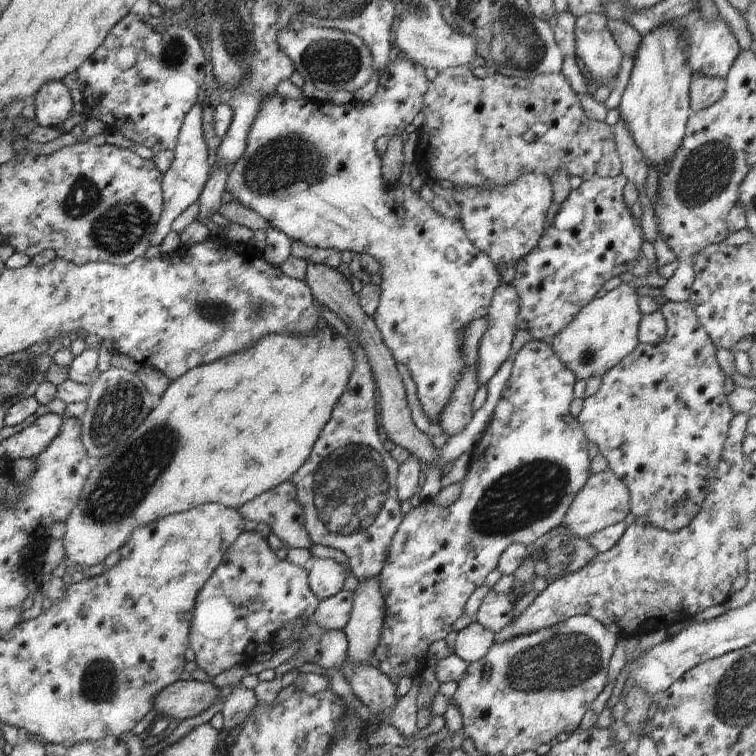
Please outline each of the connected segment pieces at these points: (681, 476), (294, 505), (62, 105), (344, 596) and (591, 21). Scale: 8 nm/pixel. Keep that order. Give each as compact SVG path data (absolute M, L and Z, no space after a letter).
M667 300L659 310L667 322L666 334L654 344L638 343L628 356L625 356L616 366L604 374L599 390L593 396L584 399L583 408L577 416L577 421L586 438L598 446L599 454L607 460L609 469L628 487L631 494L630 508L635 518L647 518L647 524L650 523L652 526L676 532L687 527L702 510L709 482L715 473L717 462L721 458L730 421L734 418L735 413L730 408L726 392L724 392L726 376L717 361L717 348L700 324L693 304L689 300L684 302Z
M288 480L259 494L256 498L249 500L237 510L245 520L255 520L256 522L264 522L270 526L271 532L280 538L285 548L291 549L308 549L313 546L311 538L308 536L305 527L305 516L302 505L297 501L297 490Z
M51 80L40 86L31 100L37 124L43 127L62 124L72 110L70 93L61 80Z
M342 589L333 597L321 600L313 614L315 625L326 630L343 630L351 619L353 592Z
M588 13L575 17L576 59L601 84L616 79L623 52L615 43L604 15Z

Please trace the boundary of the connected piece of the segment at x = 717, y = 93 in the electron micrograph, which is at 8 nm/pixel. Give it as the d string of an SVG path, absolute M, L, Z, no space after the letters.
M695 75L689 90L689 103L693 112L718 102L724 96L725 88L725 78Z

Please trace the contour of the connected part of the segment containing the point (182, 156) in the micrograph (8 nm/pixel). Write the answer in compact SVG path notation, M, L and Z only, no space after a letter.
M196 103L186 113L179 132L174 159L170 168L163 174L161 189L163 190L163 212L161 219L156 223L154 234L151 236L151 245L162 244L162 240L172 232L172 222L196 202L203 191L204 185L208 182L211 166L208 164L208 147L204 141L202 132L202 104Z

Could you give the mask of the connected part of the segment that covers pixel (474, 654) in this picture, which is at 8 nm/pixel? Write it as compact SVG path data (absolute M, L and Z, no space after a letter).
M478 621L458 632L453 654L467 663L473 663L486 656L494 644L495 634Z

